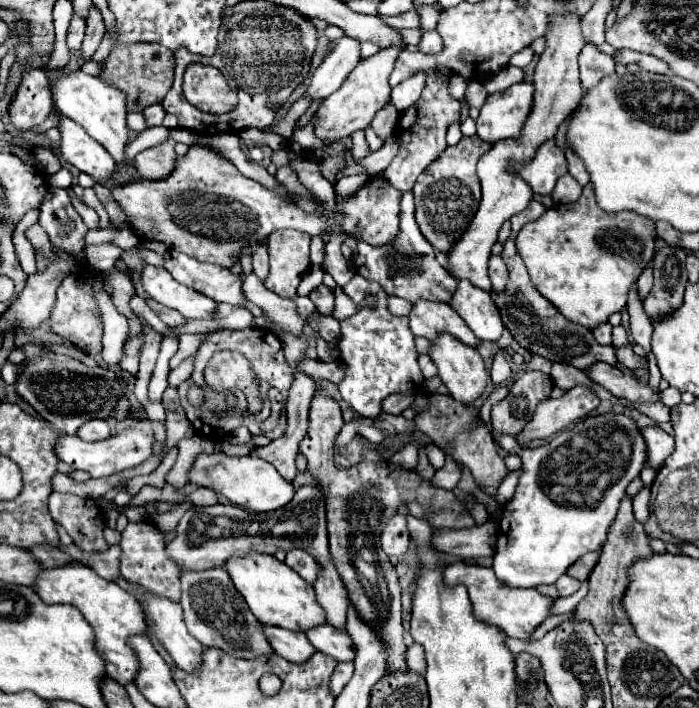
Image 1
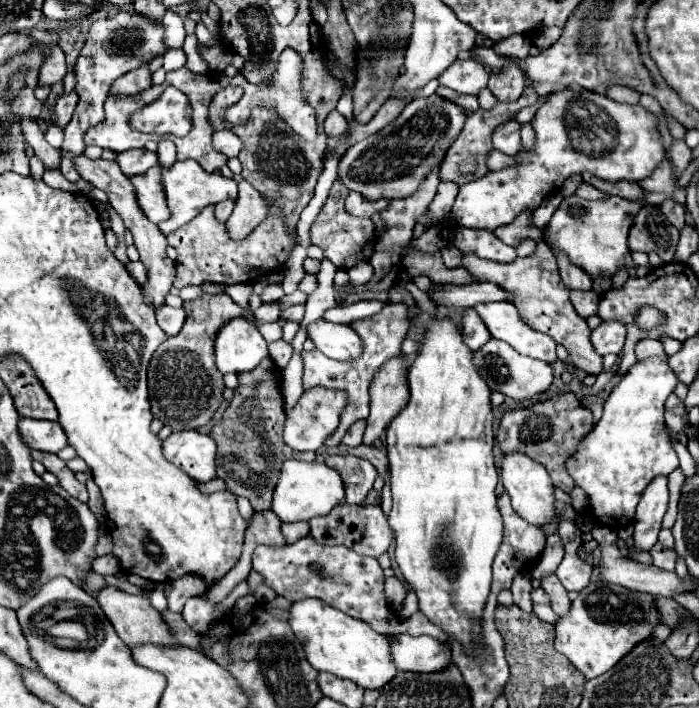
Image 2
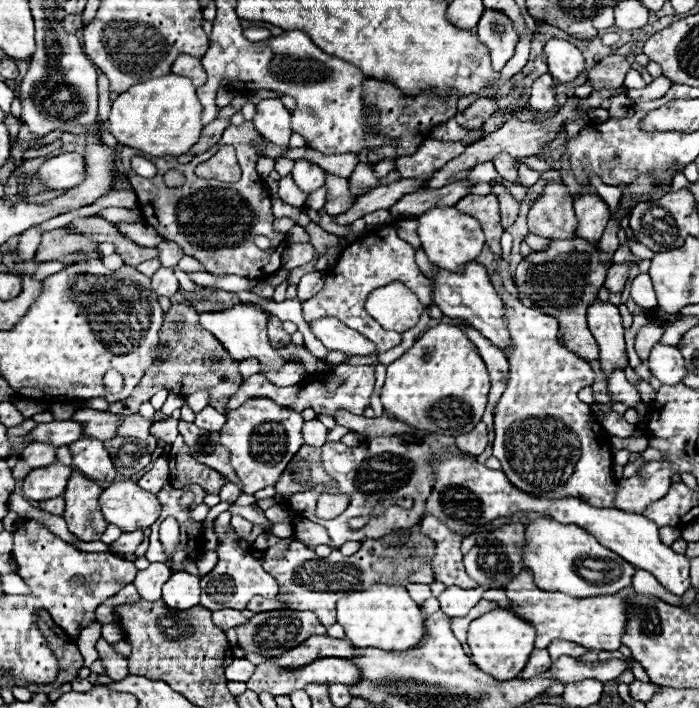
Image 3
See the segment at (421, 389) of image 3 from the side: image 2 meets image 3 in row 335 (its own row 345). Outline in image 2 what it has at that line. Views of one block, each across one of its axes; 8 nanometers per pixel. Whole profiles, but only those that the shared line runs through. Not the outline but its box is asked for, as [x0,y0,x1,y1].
[386,320,502,658]

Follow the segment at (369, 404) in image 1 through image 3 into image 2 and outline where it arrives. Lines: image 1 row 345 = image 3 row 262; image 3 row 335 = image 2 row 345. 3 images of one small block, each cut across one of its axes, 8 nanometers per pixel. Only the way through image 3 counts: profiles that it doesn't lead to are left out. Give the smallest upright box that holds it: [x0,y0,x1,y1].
[302,302,410,446]

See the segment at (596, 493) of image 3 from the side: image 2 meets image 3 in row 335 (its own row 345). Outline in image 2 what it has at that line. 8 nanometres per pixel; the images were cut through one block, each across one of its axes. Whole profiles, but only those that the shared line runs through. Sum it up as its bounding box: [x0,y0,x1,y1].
[474,302,556,362]

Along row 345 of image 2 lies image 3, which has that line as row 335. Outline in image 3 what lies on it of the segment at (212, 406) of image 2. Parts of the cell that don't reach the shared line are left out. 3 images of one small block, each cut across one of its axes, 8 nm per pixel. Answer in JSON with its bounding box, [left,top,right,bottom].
[108,304,242,416]

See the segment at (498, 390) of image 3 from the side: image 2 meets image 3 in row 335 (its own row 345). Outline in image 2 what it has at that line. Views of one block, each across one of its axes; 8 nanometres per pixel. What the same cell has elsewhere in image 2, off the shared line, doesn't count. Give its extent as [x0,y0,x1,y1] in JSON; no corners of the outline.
[462,308,490,350]

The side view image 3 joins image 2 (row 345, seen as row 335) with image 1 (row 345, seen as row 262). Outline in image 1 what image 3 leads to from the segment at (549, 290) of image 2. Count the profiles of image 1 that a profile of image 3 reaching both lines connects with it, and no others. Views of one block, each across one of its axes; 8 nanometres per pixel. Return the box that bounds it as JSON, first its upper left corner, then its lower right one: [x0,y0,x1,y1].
[490,200,616,370]

